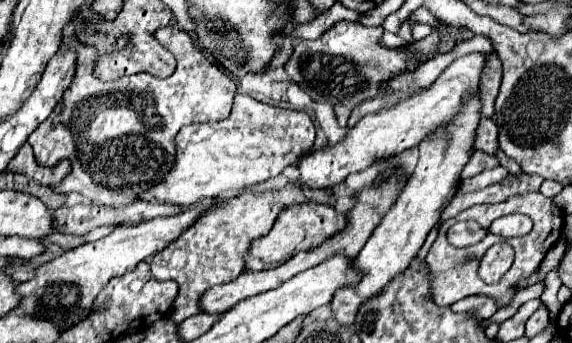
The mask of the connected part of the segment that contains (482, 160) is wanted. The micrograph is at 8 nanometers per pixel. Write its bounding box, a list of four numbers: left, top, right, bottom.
[460,152,500,180]

